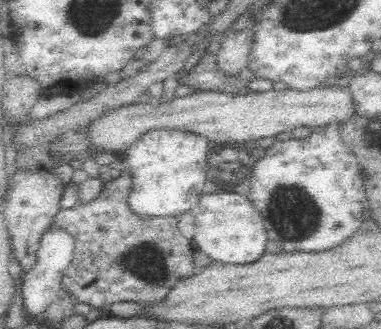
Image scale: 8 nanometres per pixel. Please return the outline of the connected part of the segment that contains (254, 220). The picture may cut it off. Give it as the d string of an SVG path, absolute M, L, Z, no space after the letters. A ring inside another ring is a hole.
M223 181L212 194L203 193L193 208L195 236L199 250L212 261L223 264L253 264L267 253L268 234L260 212L246 195L238 194Z

